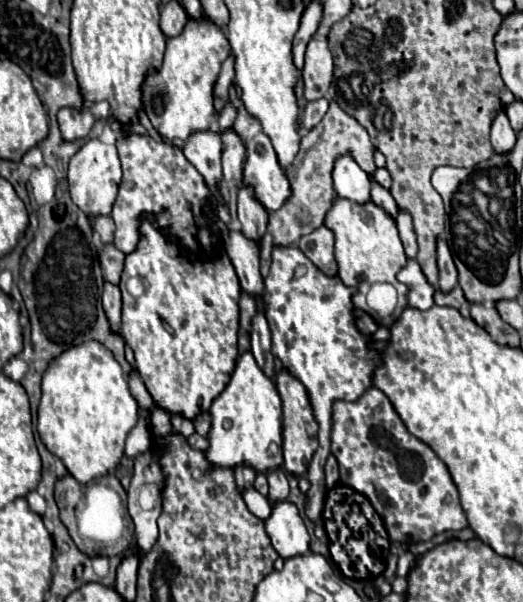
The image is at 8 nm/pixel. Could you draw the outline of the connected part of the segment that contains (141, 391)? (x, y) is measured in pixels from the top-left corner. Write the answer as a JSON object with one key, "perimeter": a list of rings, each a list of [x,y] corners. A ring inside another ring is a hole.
{"perimeter":[[[133,372],[129,377],[131,379],[128,381],[129,389],[136,399],[138,406],[146,410],[151,409],[154,402],[140,376],[136,372]]]}

